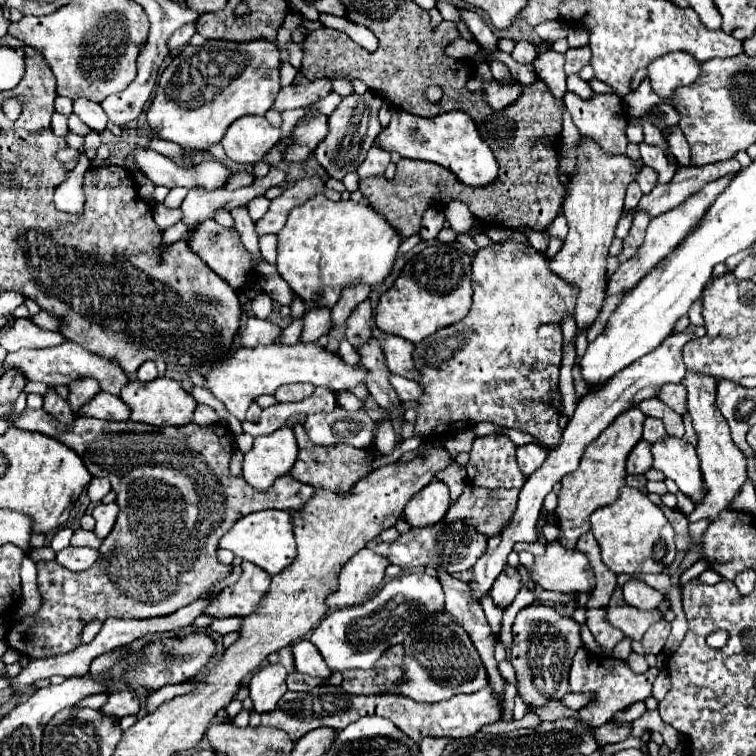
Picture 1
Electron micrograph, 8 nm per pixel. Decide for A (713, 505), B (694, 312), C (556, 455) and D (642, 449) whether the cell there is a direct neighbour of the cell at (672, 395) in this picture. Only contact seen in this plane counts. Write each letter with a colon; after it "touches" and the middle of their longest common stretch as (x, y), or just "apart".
A: touches (686, 396)
B: apart
C: touches (664, 384)
D: apart

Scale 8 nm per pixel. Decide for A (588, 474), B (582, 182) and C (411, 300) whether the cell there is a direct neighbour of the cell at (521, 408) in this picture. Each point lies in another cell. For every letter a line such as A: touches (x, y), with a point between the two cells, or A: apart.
A: apart
B: touches (567, 284)
C: touches (451, 323)

